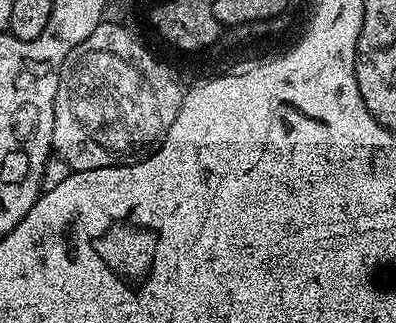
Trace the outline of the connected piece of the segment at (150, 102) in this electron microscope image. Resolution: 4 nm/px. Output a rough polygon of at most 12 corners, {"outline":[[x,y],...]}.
{"outline":[[126,27],[66,56],[52,149],[71,171],[151,154],[182,98]]}

